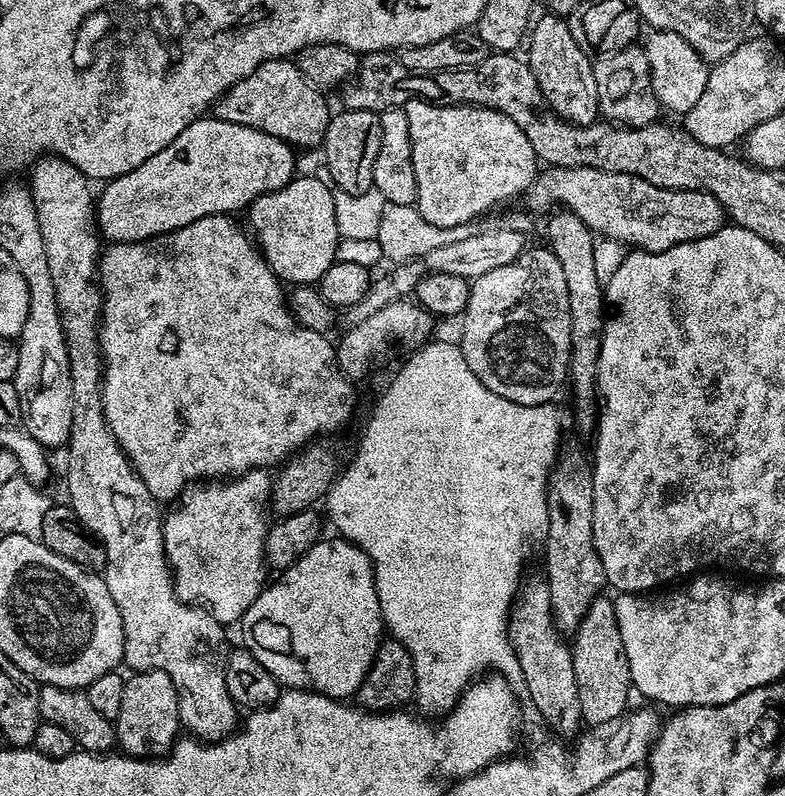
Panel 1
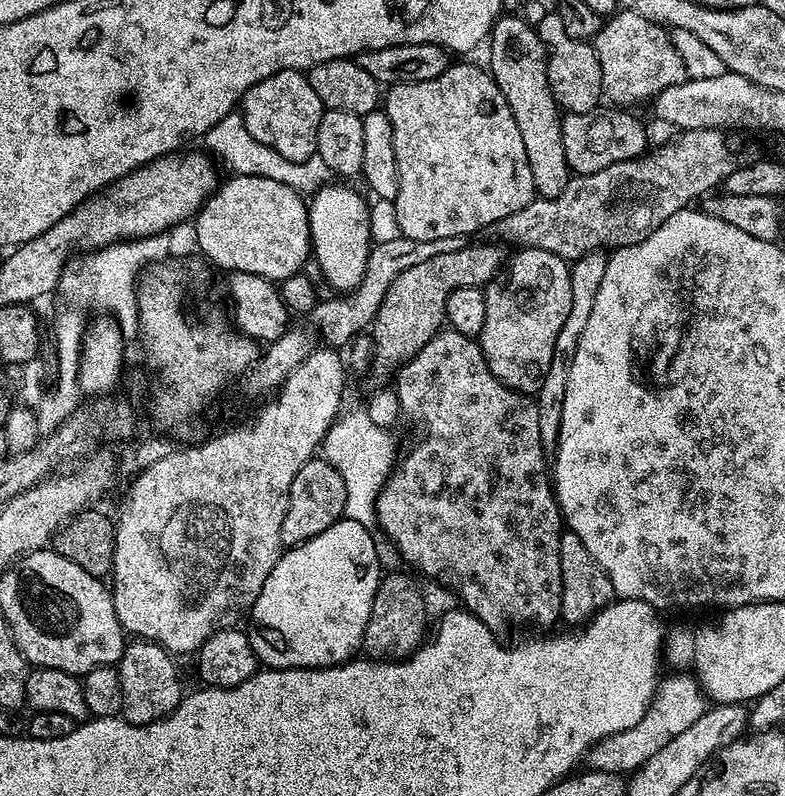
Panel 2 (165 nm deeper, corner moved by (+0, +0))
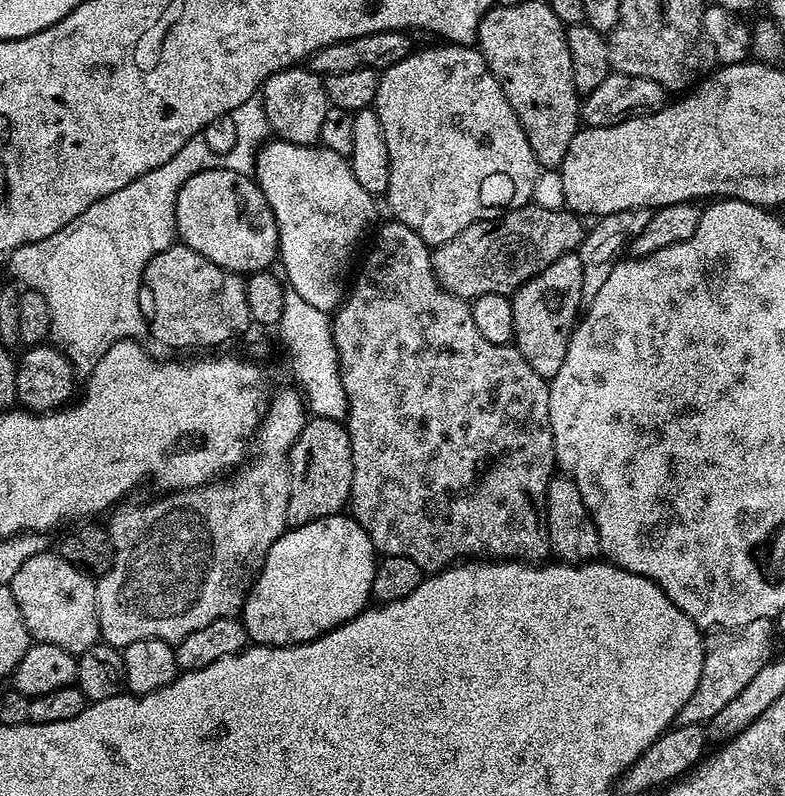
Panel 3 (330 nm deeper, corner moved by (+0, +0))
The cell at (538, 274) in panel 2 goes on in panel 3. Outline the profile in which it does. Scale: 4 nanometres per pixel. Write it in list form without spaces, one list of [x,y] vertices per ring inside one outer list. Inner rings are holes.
[[[574,251],[558,258],[558,262],[550,262],[546,270],[527,280],[510,297],[514,312],[514,346],[546,381],[551,381],[558,374],[562,361],[566,359],[568,340],[572,337],[572,329],[578,323],[578,313],[582,308],[581,294],[582,262],[579,251]]]

